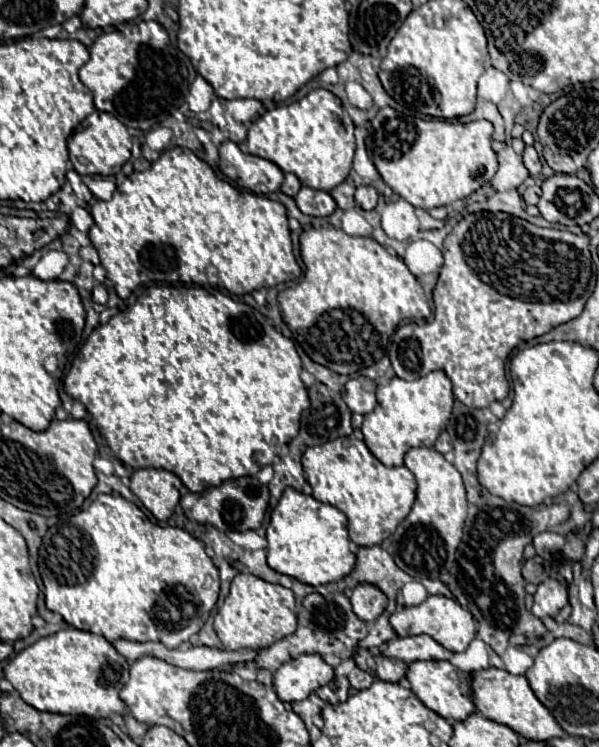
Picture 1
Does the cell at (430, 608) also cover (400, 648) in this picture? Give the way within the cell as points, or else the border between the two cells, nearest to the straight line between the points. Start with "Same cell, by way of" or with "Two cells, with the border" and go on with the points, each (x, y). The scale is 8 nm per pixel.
Two cells, with the border (397, 636), (412, 637), (427, 634), (430, 638), (436, 640), (438, 644), (446, 648), (446, 650), (453, 653)

